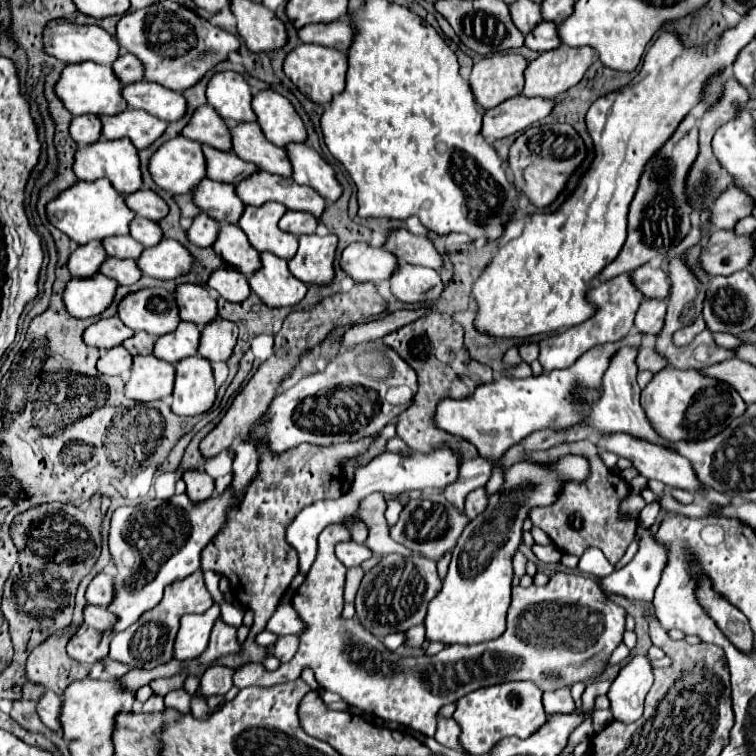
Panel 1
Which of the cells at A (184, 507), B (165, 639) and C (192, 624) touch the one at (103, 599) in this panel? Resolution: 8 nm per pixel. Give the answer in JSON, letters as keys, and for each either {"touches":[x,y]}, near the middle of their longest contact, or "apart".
{"A":{"touches":[114,593]},"B":"apart","C":"apart"}

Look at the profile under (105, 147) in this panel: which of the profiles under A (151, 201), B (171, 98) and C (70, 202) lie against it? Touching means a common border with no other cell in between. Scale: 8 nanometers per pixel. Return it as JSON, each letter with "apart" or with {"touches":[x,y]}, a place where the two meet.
{"A":{"touches":[133,192]},"B":"apart","C":{"touches":[110,183]}}

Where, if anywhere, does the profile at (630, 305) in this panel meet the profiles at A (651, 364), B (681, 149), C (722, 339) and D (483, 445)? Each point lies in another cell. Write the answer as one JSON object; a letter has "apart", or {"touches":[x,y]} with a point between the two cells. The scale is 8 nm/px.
{"A":"apart","B":{"touches":[616,276]},"C":"apart","D":{"touches":[587,351]}}

